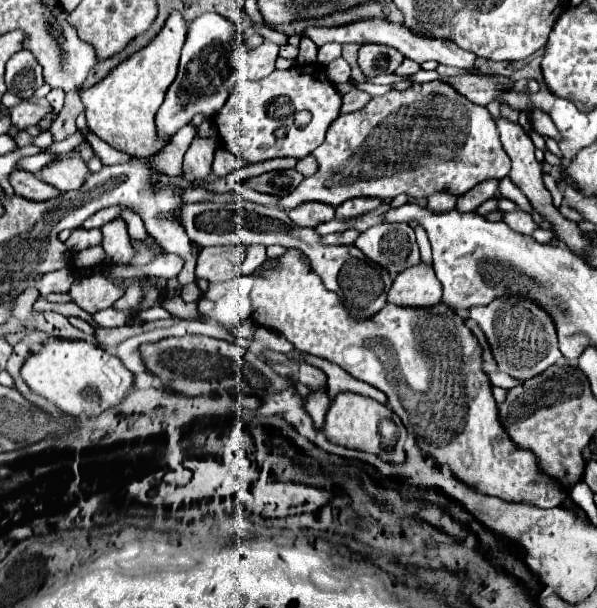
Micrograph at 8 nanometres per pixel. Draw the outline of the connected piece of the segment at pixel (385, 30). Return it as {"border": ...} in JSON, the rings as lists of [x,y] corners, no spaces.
{"border":[[[386,17],[380,19],[362,19],[362,21],[354,21],[354,23],[346,23],[346,25],[336,25],[336,27],[308,27],[304,33],[304,37],[310,37],[318,47],[322,47],[324,43],[336,41],[336,43],[382,43],[382,45],[390,45],[396,47],[400,53],[404,53],[408,59],[424,63],[424,61],[438,61],[442,65],[452,65],[452,67],[462,67],[462,69],[470,69],[472,73],[476,73],[474,69],[474,53],[460,49],[454,41],[444,39],[444,37],[426,37],[420,33],[410,31],[408,27],[404,27],[402,23],[390,23]]]}

